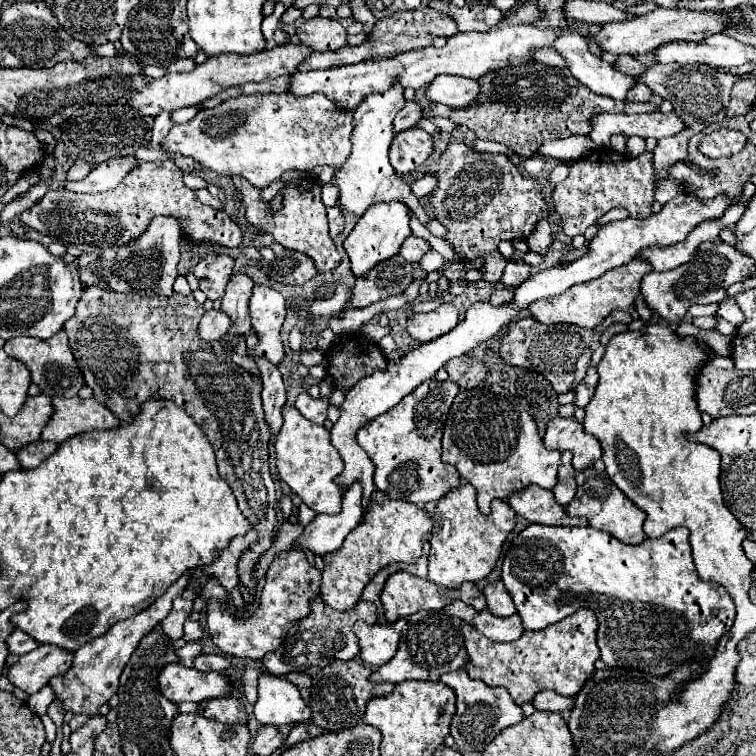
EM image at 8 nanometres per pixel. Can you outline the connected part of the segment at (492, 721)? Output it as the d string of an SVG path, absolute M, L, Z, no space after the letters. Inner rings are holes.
M454 670L440 678L444 684L448 684L456 694L456 714L450 724L450 734L456 740L456 746L460 752L482 752L500 730L518 724L524 718L524 712L520 706L512 700L508 690L504 686L490 688L482 680L472 680L466 670ZM522 712L522 716L520 716Z

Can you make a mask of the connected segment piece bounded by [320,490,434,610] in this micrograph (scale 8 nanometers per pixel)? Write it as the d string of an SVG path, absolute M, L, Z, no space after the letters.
M384 492L372 494L372 508L362 524L358 524L344 540L342 548L324 556L324 572L320 596L334 610L350 610L360 600L364 586L388 564L414 564L422 556L424 544L432 536L432 516L406 500L392 500Z

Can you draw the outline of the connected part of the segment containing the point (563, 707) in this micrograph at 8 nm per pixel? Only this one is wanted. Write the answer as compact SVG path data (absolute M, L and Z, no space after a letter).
M544 690L544 692L538 692L538 696L534 698L534 706L536 706L536 710L566 712L566 710L574 708L574 698L566 698L552 690Z

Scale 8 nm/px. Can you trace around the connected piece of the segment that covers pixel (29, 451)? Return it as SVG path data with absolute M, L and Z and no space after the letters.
M38 440L36 444L28 444L28 448L20 448L20 452L16 456L24 470L34 470L36 466L40 466L40 462L44 462L48 456L52 456L56 452L56 448L58 448L56 442Z

